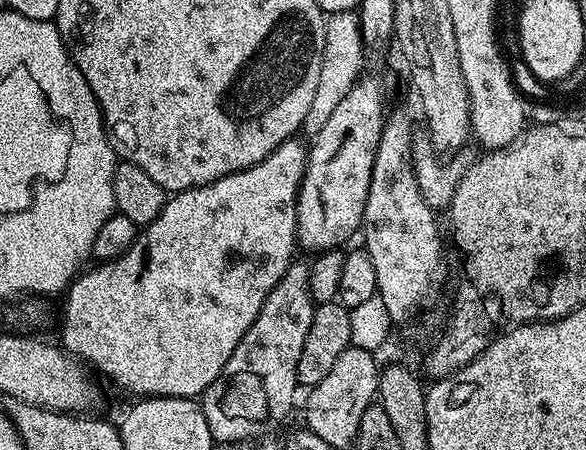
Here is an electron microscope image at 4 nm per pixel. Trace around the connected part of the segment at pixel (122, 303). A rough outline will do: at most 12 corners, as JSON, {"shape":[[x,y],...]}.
{"shape":[[307,147],[178,191],[60,346],[204,395],[295,259]]}

